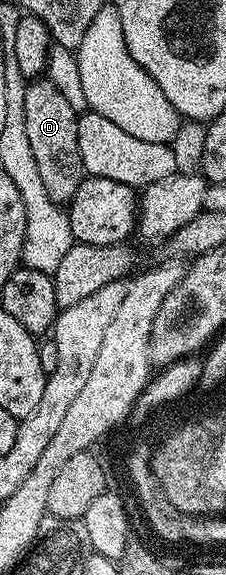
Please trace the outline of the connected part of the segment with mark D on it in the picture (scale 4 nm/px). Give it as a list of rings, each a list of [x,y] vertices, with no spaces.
[[[48,79],[28,82],[23,104],[27,140],[35,157],[35,167],[39,167],[39,179],[47,195],[51,195],[51,199],[58,203],[68,203],[75,191],[79,191],[79,183],[87,176],[79,155],[78,116],[79,113],[67,103],[66,96]]]

